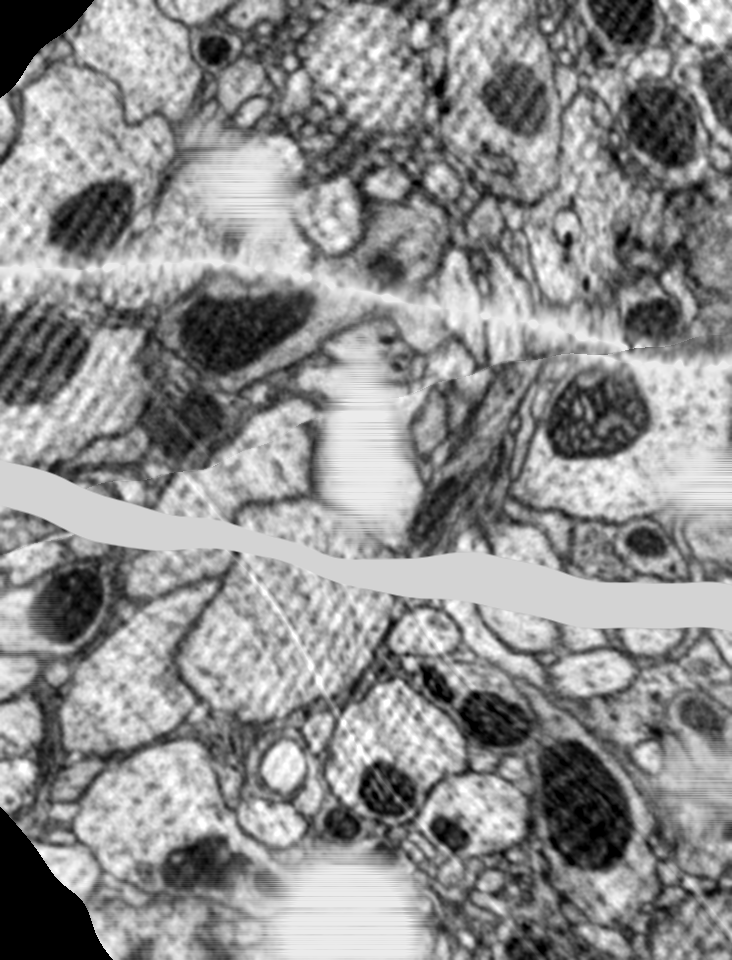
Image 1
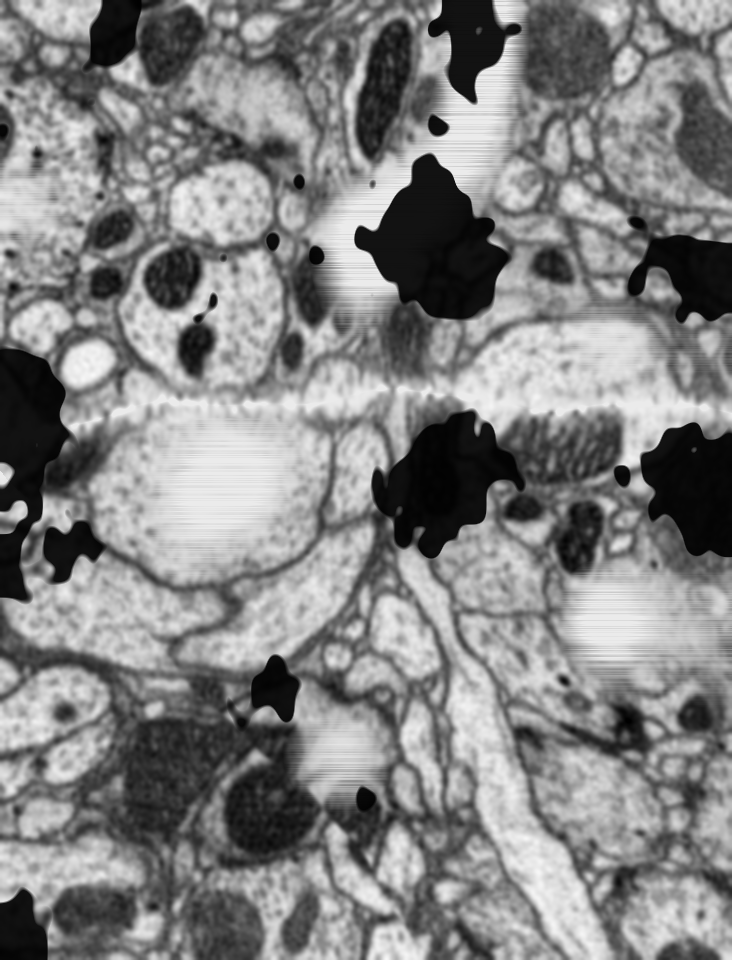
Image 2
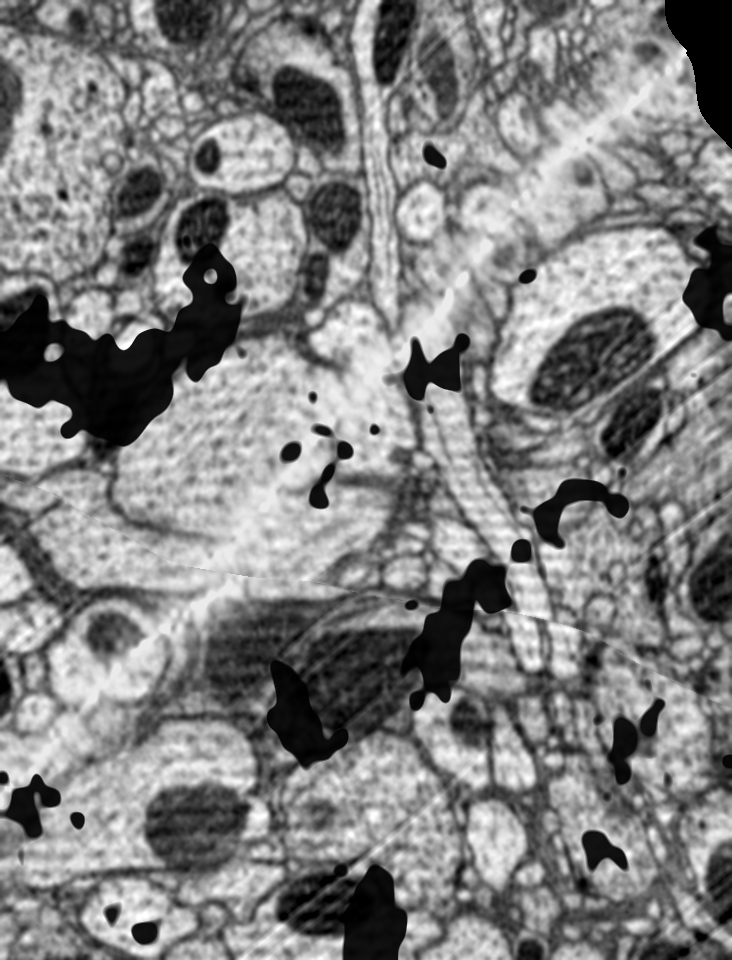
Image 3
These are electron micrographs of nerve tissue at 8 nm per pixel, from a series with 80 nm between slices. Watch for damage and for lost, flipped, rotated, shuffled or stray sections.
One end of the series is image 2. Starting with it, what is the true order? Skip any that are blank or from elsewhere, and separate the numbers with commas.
2, 3, 1

